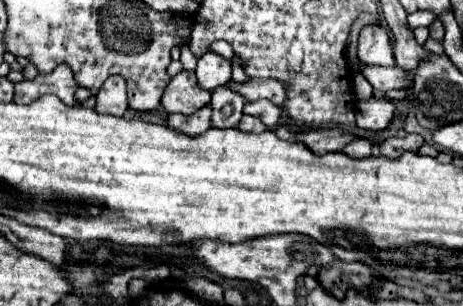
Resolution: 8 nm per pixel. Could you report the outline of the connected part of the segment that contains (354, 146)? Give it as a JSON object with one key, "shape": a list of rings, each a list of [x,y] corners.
{"shape":[[[363,138],[351,142],[343,148],[343,152],[351,158],[367,158],[367,156],[371,156],[371,150],[373,150],[373,144],[369,140],[363,140]]]}

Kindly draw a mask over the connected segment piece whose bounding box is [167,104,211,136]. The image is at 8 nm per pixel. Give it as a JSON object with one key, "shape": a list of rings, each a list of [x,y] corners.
{"shape":[[[207,104],[205,108],[201,108],[199,112],[191,114],[191,116],[181,116],[181,114],[169,114],[167,116],[167,124],[175,130],[181,130],[185,134],[201,134],[211,126],[211,104]]]}

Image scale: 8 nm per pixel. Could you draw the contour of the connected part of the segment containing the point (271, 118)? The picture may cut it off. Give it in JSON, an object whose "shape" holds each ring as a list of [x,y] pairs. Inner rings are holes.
{"shape":[[[257,100],[257,102],[247,102],[245,104],[245,114],[251,114],[251,116],[261,118],[261,122],[269,130],[275,130],[277,124],[279,124],[279,118],[281,118],[281,108],[277,108],[269,100]]]}

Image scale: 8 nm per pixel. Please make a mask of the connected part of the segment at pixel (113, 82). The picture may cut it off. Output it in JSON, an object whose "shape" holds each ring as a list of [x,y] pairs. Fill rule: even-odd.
{"shape":[[[109,76],[101,90],[97,92],[97,106],[95,110],[101,114],[113,114],[113,116],[123,116],[125,110],[129,108],[127,104],[127,84],[123,76]]]}

